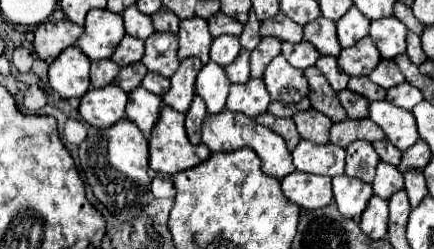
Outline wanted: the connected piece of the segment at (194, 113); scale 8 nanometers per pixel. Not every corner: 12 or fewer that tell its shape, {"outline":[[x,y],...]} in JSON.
{"outline":[[194,95],[186,113],[186,131],[200,143],[200,125],[206,117],[204,101]]}

